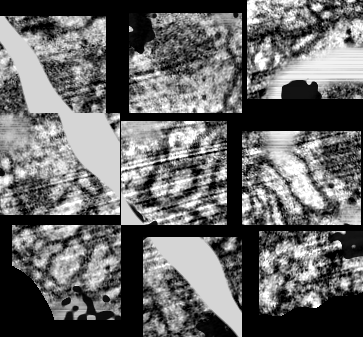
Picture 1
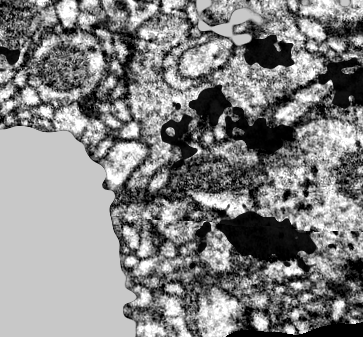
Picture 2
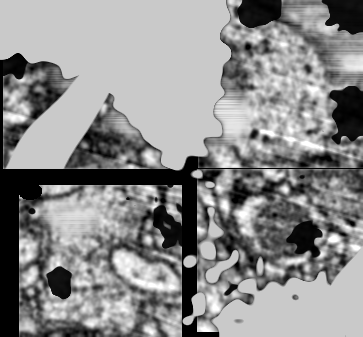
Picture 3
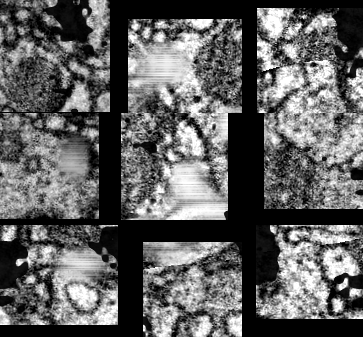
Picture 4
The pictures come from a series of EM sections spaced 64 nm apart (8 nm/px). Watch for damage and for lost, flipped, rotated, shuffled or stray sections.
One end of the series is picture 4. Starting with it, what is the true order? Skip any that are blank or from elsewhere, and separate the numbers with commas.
4, 1, 3, 2

